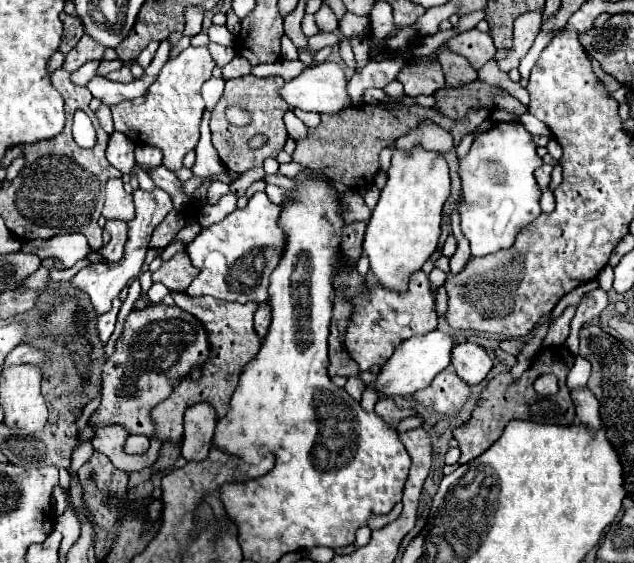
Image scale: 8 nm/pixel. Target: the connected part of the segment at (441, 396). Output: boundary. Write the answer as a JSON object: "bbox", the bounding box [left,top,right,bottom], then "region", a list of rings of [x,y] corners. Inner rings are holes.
{"bbox":[413,366,471,414],"region":[[[449,366],[443,372],[439,372],[427,388],[415,392],[413,396],[417,398],[417,402],[425,404],[427,408],[447,414],[459,410],[465,404],[465,400],[471,396],[471,390]]]}

